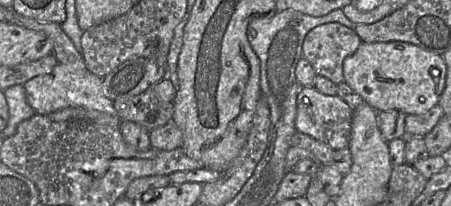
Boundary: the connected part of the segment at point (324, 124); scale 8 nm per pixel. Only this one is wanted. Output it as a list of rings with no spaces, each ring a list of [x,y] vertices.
[[[303,86],[297,96],[295,128],[329,145],[333,150],[340,150],[349,146],[353,111],[338,95],[325,95],[313,86]]]

